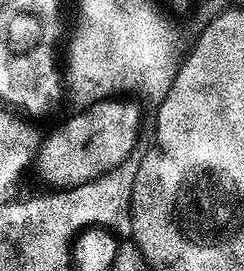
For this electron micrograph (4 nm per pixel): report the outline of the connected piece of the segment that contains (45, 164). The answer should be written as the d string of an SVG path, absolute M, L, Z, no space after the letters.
M127 99L90 102L88 107L83 107L80 113L73 114L60 129L55 130L44 147L42 144L37 153L37 169L39 165L44 179L51 184L48 186L56 190L72 189L98 177L114 174L122 161L130 159L139 141L143 113L139 110L138 100L123 100Z

